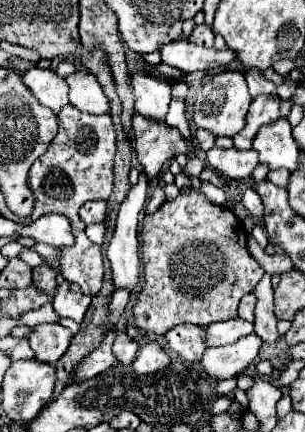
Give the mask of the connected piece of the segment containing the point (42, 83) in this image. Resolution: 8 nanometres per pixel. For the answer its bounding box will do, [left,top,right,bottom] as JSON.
[24,69,68,115]

